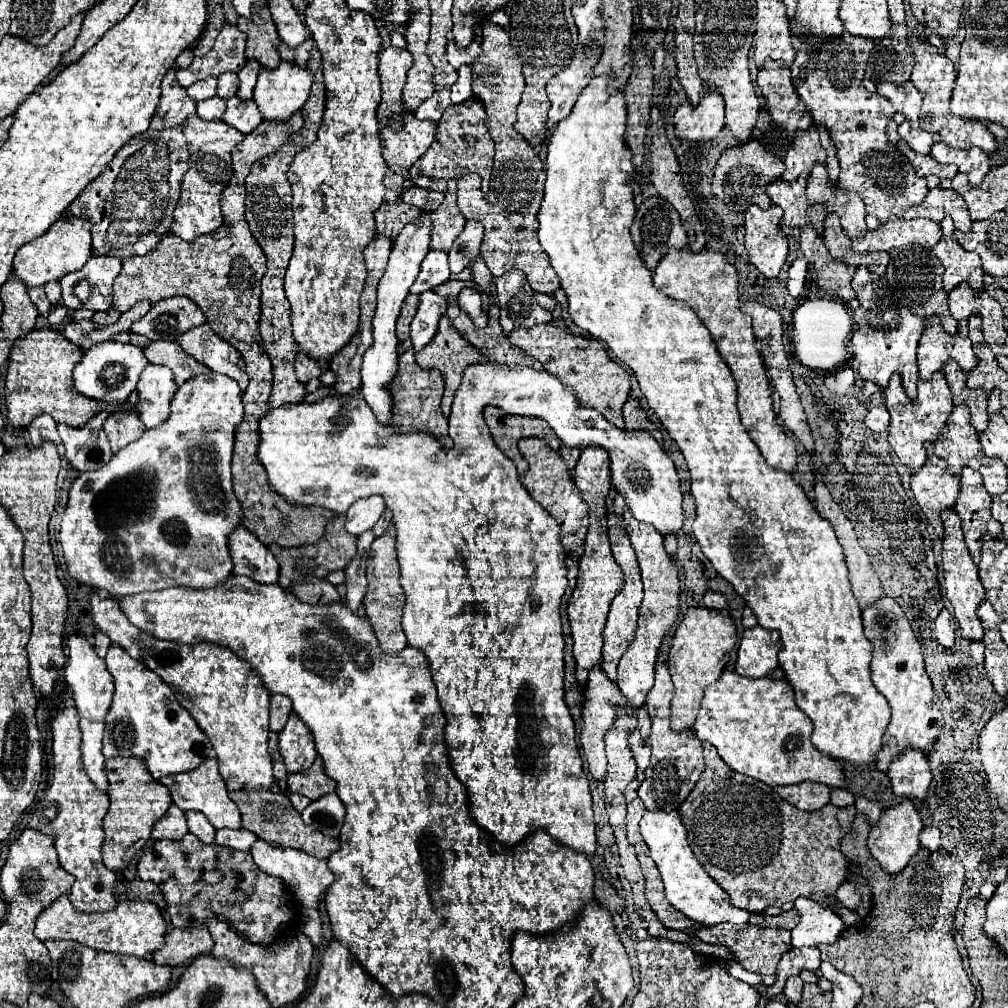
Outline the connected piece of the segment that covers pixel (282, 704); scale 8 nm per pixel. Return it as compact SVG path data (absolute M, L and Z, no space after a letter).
M272 695L272 699L270 699L270 729L280 731L286 725L290 713L292 713L292 701L284 695Z

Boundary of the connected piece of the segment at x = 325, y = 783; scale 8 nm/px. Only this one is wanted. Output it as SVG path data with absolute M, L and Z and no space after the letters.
M318 757L310 769L288 775L288 789L292 793L300 793L308 799L318 799L318 797L334 791L336 783L334 783L334 779L324 775L324 765L322 765L322 759Z

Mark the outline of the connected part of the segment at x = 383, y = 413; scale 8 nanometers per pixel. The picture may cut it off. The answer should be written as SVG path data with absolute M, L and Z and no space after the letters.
M424 213L422 219L414 221L414 223L408 223L400 235L396 237L394 245L392 245L392 253L390 253L390 261L388 261L388 267L386 267L386 273L382 275L380 283L378 283L378 305L376 305L376 315L372 319L372 325L374 325L374 343L372 347L366 351L364 359L362 359L362 369L360 369L360 375L362 375L362 395L366 399L366 403L370 405L370 409L374 411L376 419L380 425L390 425L392 423L392 395L388 391L388 385L390 381L396 377L396 371L398 371L398 337L396 337L396 319L400 315L400 309L402 309L402 303L404 299L408 297L410 293L410 287L414 285L416 277L418 277L418 271L420 271L420 263L422 259L426 257L426 253L430 251L428 243L430 243L430 217Z

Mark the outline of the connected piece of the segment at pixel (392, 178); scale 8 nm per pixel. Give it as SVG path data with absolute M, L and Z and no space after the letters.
M386 47L380 51L380 81L382 81L382 101L378 105L378 119L382 123L380 127L380 139L382 139L382 155L388 163L388 171L384 177L386 185L386 201L398 201L402 195L402 185L408 179L408 169L424 155L424 151L434 141L436 123L434 121L418 121L414 113L406 111L402 107L402 87L406 83L406 73L412 67L412 55L406 49L398 47Z

